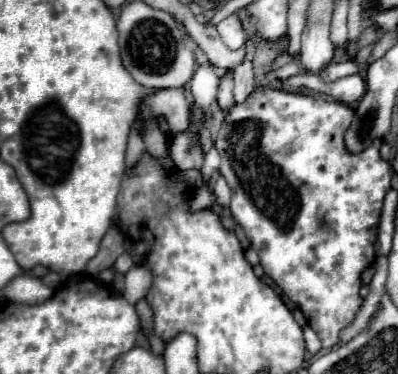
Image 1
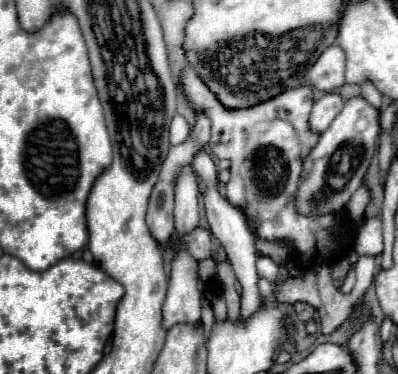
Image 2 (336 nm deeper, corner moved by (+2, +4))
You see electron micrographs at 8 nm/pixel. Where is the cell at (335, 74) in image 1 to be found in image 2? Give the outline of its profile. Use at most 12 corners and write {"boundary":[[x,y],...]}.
{"boundary":[[330,45],[308,71],[310,85],[344,85],[344,51]]}

